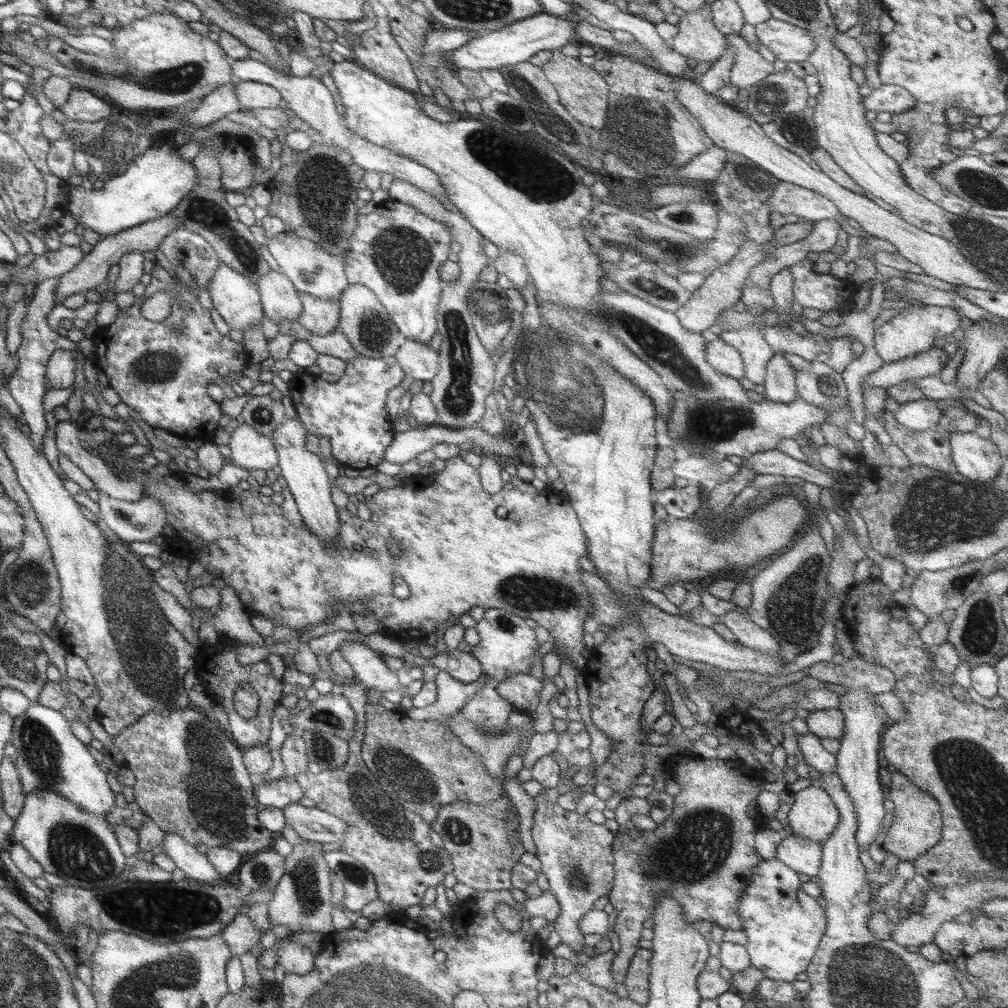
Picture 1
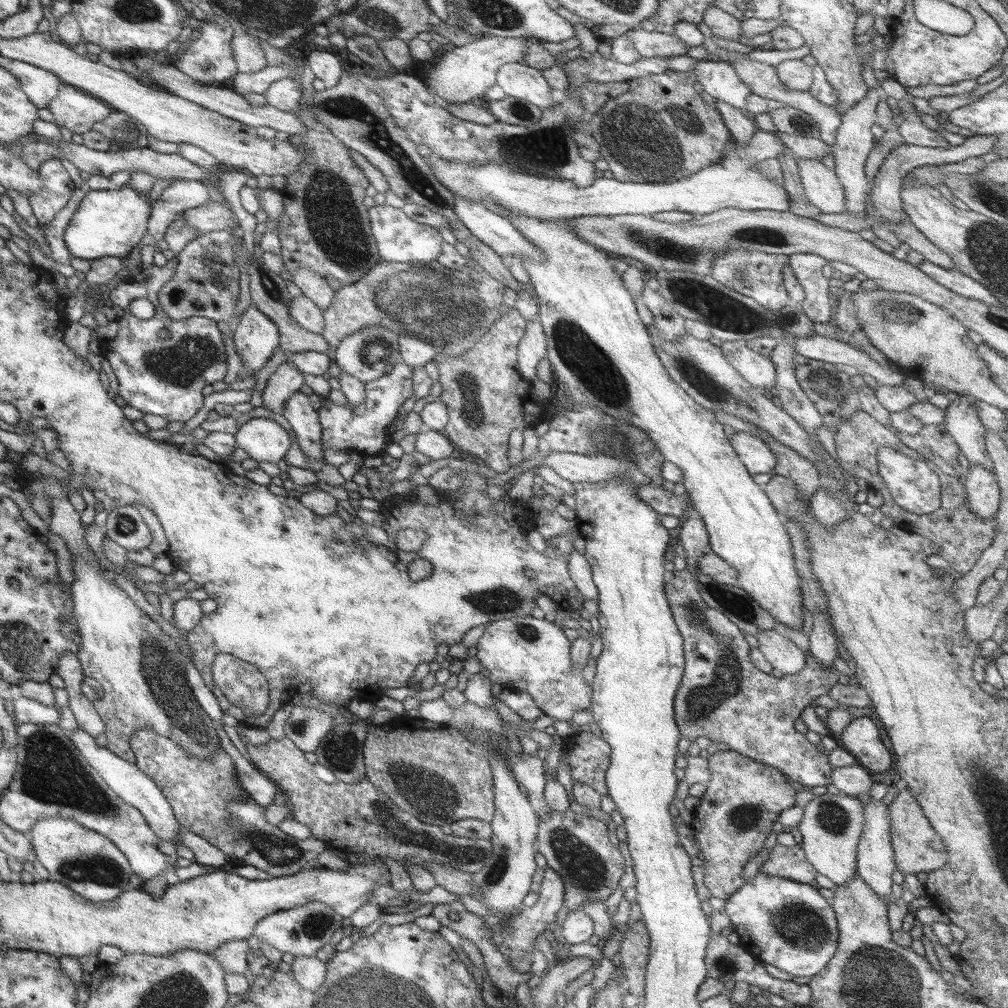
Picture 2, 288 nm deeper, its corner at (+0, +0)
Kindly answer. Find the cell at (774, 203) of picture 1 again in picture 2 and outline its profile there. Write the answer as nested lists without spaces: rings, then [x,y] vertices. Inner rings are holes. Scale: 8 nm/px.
[[[797,160],[797,172],[803,186],[805,200],[817,208],[819,214],[843,212],[843,188],[839,186],[835,172],[825,170],[819,160]]]

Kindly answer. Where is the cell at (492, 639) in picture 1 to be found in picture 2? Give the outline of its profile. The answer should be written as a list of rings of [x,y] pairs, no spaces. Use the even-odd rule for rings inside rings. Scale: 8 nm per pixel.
[[[531,616],[521,618],[509,618],[509,620],[497,620],[485,626],[483,634],[477,640],[477,660],[487,670],[489,680],[493,684],[503,684],[513,688],[515,692],[525,692],[533,704],[553,722],[569,722],[575,712],[585,712],[589,708],[591,688],[583,684],[581,672],[573,672],[571,660],[569,660],[569,642],[563,636],[563,630],[559,630],[555,624],[545,620],[535,620]]]

